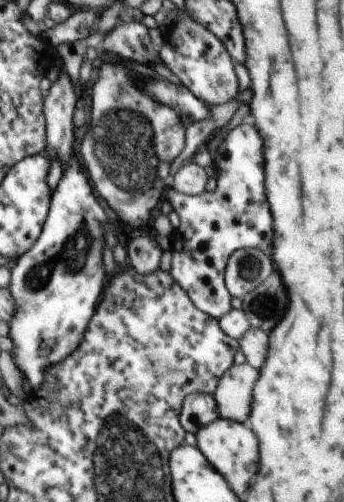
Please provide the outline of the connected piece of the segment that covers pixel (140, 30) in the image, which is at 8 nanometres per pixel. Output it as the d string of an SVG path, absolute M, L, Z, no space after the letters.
M141 22L119 23L113 27L113 31L105 35L101 49L151 67L160 59L157 38Z

